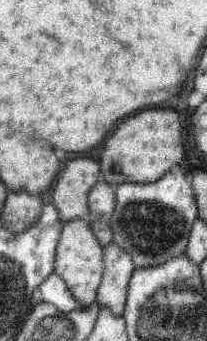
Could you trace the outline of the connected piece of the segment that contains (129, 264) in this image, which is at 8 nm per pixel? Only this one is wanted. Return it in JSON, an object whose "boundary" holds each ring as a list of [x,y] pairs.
{"boundary":[[[108,242],[104,246],[104,274],[103,282],[100,282],[98,292],[96,293],[95,304],[99,307],[104,306],[112,312],[112,314],[121,315],[124,305],[127,302],[127,286],[131,280],[131,274],[134,272],[134,263],[131,255],[126,250],[116,246],[114,242]]]}

